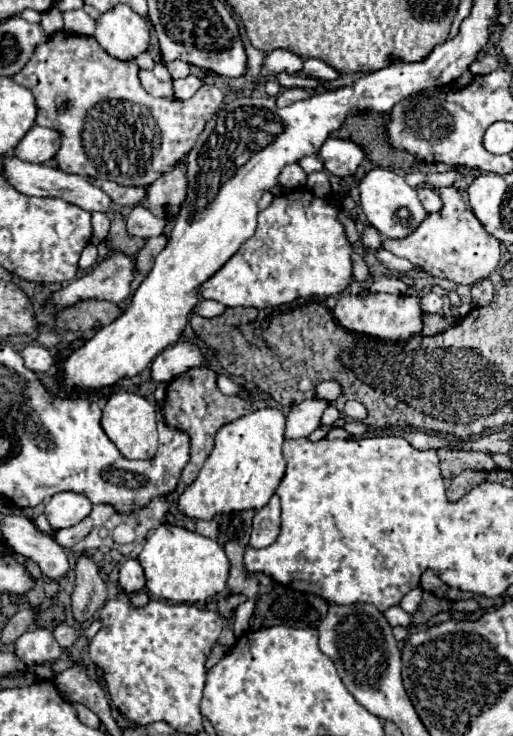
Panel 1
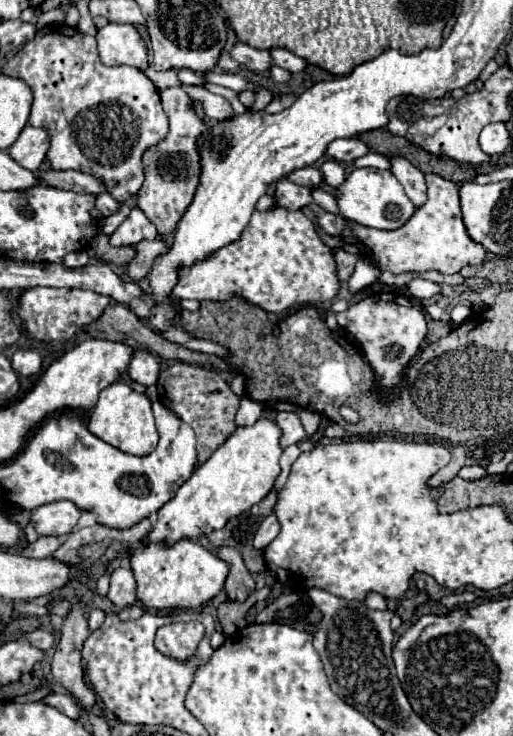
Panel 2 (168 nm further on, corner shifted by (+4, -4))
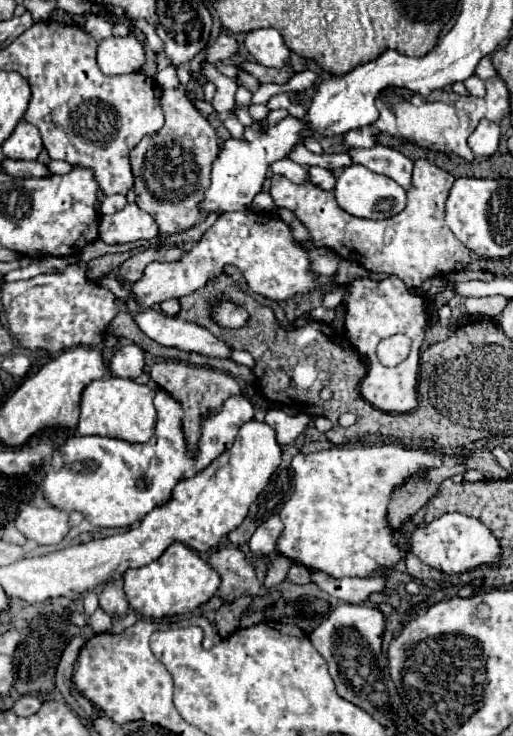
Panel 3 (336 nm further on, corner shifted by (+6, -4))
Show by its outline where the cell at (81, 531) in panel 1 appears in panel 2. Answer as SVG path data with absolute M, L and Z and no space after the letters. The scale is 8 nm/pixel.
M40 536L34 544L28 544L28 548L22 550L28 558L48 558L62 546L62 538L58 536Z

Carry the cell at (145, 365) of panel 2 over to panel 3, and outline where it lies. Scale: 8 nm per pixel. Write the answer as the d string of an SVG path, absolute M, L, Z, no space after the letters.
M136 344L122 346L108 362L108 372L120 378L138 378L144 370L144 352Z

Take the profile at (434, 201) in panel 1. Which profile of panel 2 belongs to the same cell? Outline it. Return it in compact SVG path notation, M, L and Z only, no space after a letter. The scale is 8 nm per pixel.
M390 158L390 162L392 162L392 174L404 186L406 196L412 200L416 208L420 208L426 202L424 174L418 168L414 168L406 158Z

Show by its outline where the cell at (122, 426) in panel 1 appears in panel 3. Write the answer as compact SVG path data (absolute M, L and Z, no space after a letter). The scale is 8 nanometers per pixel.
M106 376L90 382L80 400L80 422L76 432L82 436L98 434L108 438L120 438L126 442L146 442L154 434L156 408L152 404L154 390L146 384L138 384L132 378Z

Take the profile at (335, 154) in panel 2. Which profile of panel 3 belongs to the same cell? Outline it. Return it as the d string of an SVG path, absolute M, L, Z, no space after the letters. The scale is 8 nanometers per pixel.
M372 126L350 130L344 136L344 146L346 148L372 148L376 144L376 136L374 136L374 132L370 128Z

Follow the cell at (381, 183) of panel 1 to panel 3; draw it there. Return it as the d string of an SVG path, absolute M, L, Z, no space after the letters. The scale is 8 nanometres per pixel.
M352 164L352 166L344 168L344 172L340 174L340 178L336 182L334 194L336 194L338 206L344 208L348 214L358 216L358 218L382 220L382 218L396 216L406 206L406 190L402 186L398 186L388 176L376 174L376 172L368 170L366 166L360 166L360 164Z

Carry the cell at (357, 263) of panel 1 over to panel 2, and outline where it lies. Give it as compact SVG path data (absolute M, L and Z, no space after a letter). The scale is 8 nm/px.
M336 250L336 264L338 264L338 278L342 282L348 282L348 278L354 272L354 264L356 264L356 254L350 254L346 250Z

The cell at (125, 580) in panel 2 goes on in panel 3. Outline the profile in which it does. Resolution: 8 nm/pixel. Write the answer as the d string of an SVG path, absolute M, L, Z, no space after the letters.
M112 580L110 584L106 584L102 592L98 594L98 600L100 600L100 608L112 618L124 616L128 612L128 602L122 590L122 580Z

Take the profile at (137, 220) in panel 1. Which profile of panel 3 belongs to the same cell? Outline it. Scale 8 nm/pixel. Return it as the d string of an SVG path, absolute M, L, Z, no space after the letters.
M126 204L112 216L102 216L100 238L106 244L124 244L136 240L154 240L158 236L158 224L148 212L142 212L136 204Z

